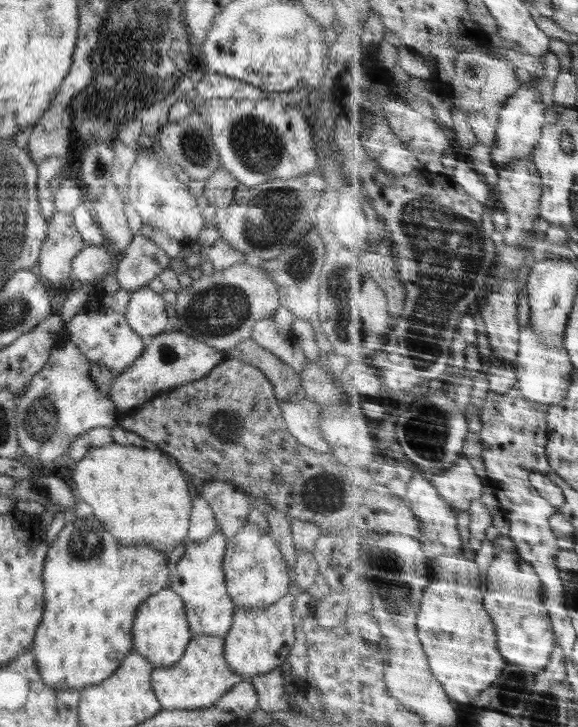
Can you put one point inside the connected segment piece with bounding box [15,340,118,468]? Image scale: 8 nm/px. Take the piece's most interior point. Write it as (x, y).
(62, 401)

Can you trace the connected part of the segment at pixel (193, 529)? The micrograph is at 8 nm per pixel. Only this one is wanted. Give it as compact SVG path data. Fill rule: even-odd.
M195 495L192 499L192 510L190 511L187 541L204 541L217 529L214 511L208 503L208 499L202 495Z

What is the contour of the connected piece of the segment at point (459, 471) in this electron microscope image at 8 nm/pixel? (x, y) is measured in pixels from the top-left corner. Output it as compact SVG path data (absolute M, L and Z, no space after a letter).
M462 456L456 462L456 468L450 468L448 472L438 474L434 480L440 492L452 502L458 512L468 511L472 500L482 498L484 488L486 488L484 480L478 476L476 468L466 456Z

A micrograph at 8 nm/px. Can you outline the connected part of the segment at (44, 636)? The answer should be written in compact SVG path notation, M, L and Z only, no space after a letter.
M94 516L77 517L74 522L65 523L44 560L44 613L30 648L40 677L48 687L80 690L100 684L116 671L133 649L132 624L140 604L166 589L170 582L167 553L150 545L120 543Z

